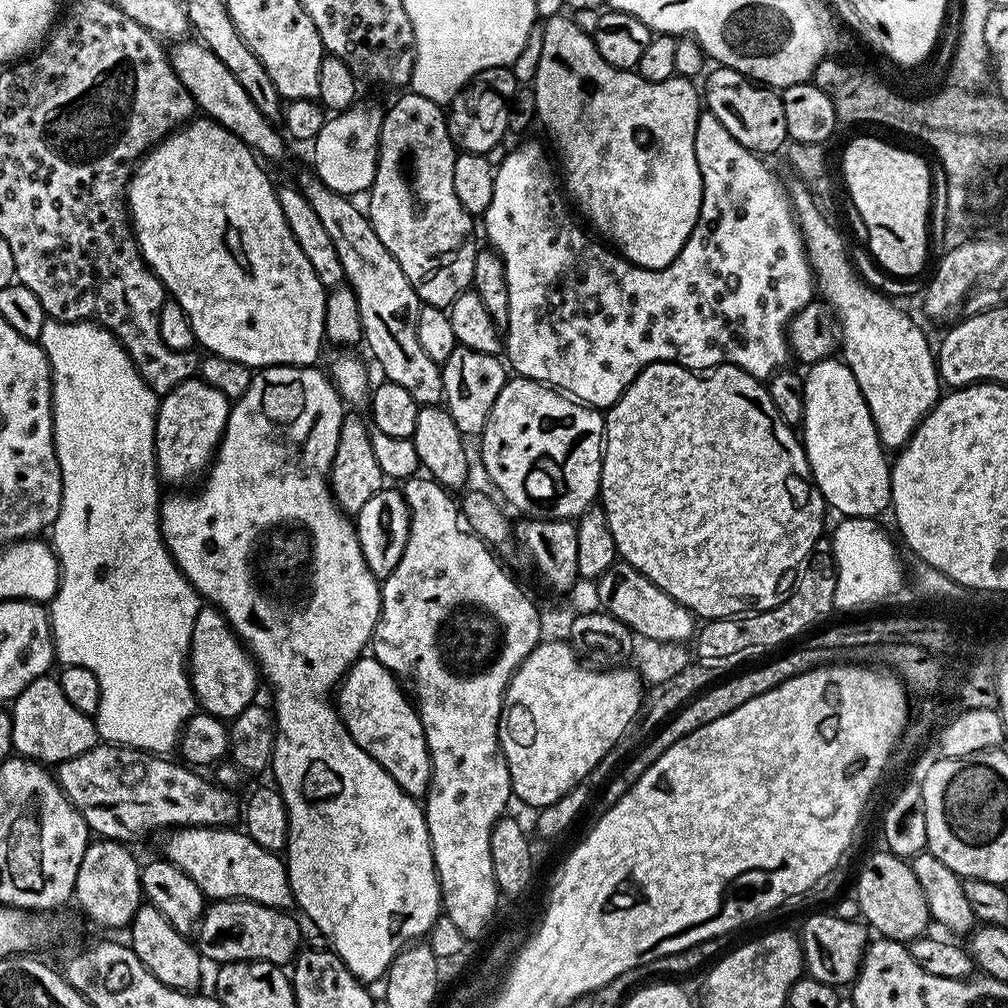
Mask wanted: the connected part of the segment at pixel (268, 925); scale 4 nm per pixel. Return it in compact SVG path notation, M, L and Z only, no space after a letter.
M217 900L205 907L194 932L194 943L200 949L200 955L205 961L216 960L217 965L233 964L236 960L265 960L271 964L288 966L295 961L302 948L300 924L291 916L292 914L283 908L262 906L249 900Z

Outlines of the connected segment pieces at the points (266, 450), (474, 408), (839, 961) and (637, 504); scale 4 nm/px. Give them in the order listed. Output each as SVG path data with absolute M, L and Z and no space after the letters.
M277 364L271 368L261 368L253 375L252 384L246 390L246 394L242 394L240 399L235 401L231 405L228 413L228 425L224 431L224 437L220 439L220 446L216 449L216 455L207 469L206 475L203 477L204 485L201 486L197 492L192 492L189 496L172 496L168 501L161 503L158 508L158 530L164 535L164 547L167 555L171 556L173 564L177 564L180 567L180 575L183 579L187 580L191 587L195 588L197 593L201 597L204 596L209 605L215 606L220 609L224 617L228 620L228 625L232 627L232 631L236 633L240 638L240 643L248 649L253 660L256 661L259 671L268 675L270 683L276 687L276 704L274 703L274 727L276 729L276 741L274 742L274 750L272 751L272 762L270 765L270 773L274 779L275 787L280 789L282 798L286 802L286 814L288 815L288 846L286 849L286 863L288 865L288 881L292 887L292 899L295 907L301 908L310 919L316 923L316 928L329 940L331 951L335 952L337 956L342 958L342 962L348 969L351 970L355 976L362 982L369 982L368 980L379 981L381 977L387 973L390 965L392 965L392 959L396 957L403 948L408 947L409 944L419 941L432 927L436 924L436 919L441 919L442 905L440 902L440 879L436 877L436 863L432 857L432 843L430 842L430 834L428 833L428 823L424 817L424 809L413 797L407 796L405 792L398 786L398 782L394 782L394 778L390 778L390 774L386 774L386 770L382 770L382 766L378 762L374 762L374 758L370 758L370 754L366 754L366 750L362 750L362 746L358 746L354 742L354 738L350 734L350 730L346 730L344 721L340 719L340 713L335 703L327 704L328 696L327 692L337 687L340 681L344 679L344 675L348 673L348 669L361 659L362 653L360 652L369 647L372 639L372 634L376 630L376 623L380 621L380 589L382 587L381 581L377 577L372 575L372 572L366 566L366 558L362 554L362 546L358 542L356 537L355 523L346 515L343 508L336 503L336 497L332 495L330 487L330 473L332 471L332 463L334 462L334 454L338 450L338 434L340 433L340 427L344 421L346 415L346 405L341 400L340 395L336 392L336 385L332 383L331 379L327 375L324 376L319 372L319 367L316 366L293 366L290 364Z
M459 346L442 365L444 373L442 400L454 418L454 426L458 426L461 436L476 438L484 431L490 410L506 382L504 368L506 372L505 361L499 355L482 354L478 350Z
M816 910L816 913L805 922L804 929L799 929L798 932L807 975L818 982L837 986L851 985L860 972L864 951L870 943L869 929L859 919L844 920L831 911L824 911L828 910Z
M647 364L636 375L634 382L627 390L614 401L611 408L607 409L604 417L604 461L602 462L602 470L600 471L600 494L598 503L606 514L606 522L610 526L610 534L614 534L614 542L616 543L619 559L623 563L634 566L643 576L650 578L650 582L654 582L659 588L666 590L666 594L673 596L679 604L686 606L693 614L703 618L705 621L735 618L741 614L765 612L771 608L776 608L783 602L786 590L793 587L794 573L807 561L808 557L812 555L814 549L817 547L816 539L819 538L820 531L824 528L824 512L826 513L824 496L816 489L816 481L812 479L812 471L804 453L804 445L801 437L797 433L795 436L792 432L795 432L793 425L787 424L783 416L780 415L780 412L774 406L772 395L768 393L767 387L761 381L757 380L756 377L751 376L749 372L743 372L743 370L736 368L732 364L719 364L717 368L711 369L707 374L701 374L699 371L691 368L684 368L680 364Z

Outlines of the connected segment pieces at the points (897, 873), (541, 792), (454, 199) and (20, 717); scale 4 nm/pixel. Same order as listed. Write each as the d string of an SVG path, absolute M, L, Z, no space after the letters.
M879 851L865 858L856 876L854 895L860 907L860 916L869 929L877 928L881 937L901 942L917 940L929 931L926 894L918 878L914 878L914 870L909 861L890 851Z
M547 640L537 644L518 666L504 692L504 709L500 711L500 750L510 770L512 795L533 810L558 802L573 787L587 781L598 762L626 736L632 719L639 717L642 699L638 671L628 666L597 670L578 659L571 643Z
M411 90L405 91L392 105L387 105L384 113L384 121L380 127L380 161L376 167L376 177L372 183L372 187L366 193L368 199L368 208L366 204L366 215L368 221L372 224L372 228L378 234L378 238L382 242L382 246L386 246L386 250L390 250L390 254L398 262L398 266L402 266L402 274L406 274L406 278L410 278L410 286L414 286L414 290L418 294L421 305L430 308L451 309L452 303L463 292L469 291L472 284L472 275L474 274L475 256L478 251L478 244L472 237L472 217L462 206L462 202L458 202L458 194L454 190L454 162L456 161L458 152L454 147L452 136L449 132L450 120L444 117L445 109L439 104L430 102L430 98L422 98L417 92Z
M45 674L39 676L26 690L16 695L10 704L12 718L12 746L17 756L34 760L45 766L58 766L78 754L86 754L98 743L98 724L93 717L70 706L62 692L59 679Z

